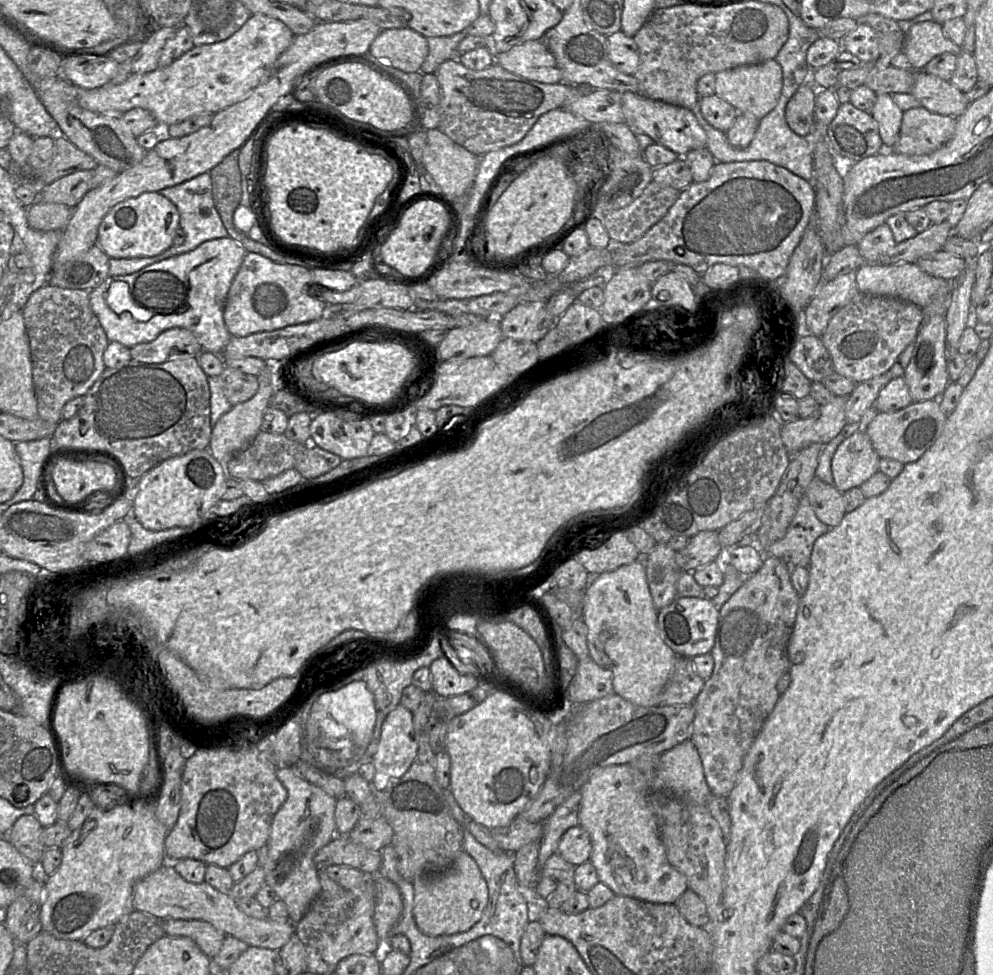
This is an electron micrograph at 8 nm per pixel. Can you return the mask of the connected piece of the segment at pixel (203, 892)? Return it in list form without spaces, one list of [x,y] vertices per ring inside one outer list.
[[[166,863],[156,871],[136,882],[133,888],[135,910],[152,914],[160,919],[203,920],[212,924],[225,935],[233,936],[249,946],[278,951],[295,933],[290,920],[275,921],[266,917],[258,919],[245,914],[229,893],[223,893],[206,882],[186,881],[173,867]]]

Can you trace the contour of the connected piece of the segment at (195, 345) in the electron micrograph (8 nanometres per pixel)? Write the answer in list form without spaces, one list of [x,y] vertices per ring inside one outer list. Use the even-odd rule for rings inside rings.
[[[171,328],[147,343],[130,348],[131,359],[145,364],[160,364],[176,355],[198,356],[203,351],[196,336],[184,328]]]

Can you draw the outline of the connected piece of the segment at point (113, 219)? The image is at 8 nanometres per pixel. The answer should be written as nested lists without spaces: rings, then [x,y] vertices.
[[[144,192],[113,206],[102,219],[97,234],[97,244],[109,258],[139,258],[161,254],[173,246],[175,231],[179,227],[179,212],[174,203],[159,192]]]

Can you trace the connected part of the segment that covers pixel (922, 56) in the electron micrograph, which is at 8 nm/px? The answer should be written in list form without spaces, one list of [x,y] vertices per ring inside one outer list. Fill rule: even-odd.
[[[924,21],[909,28],[905,34],[903,52],[914,71],[924,70],[936,56],[945,52],[958,55],[962,48],[947,38],[942,25],[935,21]]]

